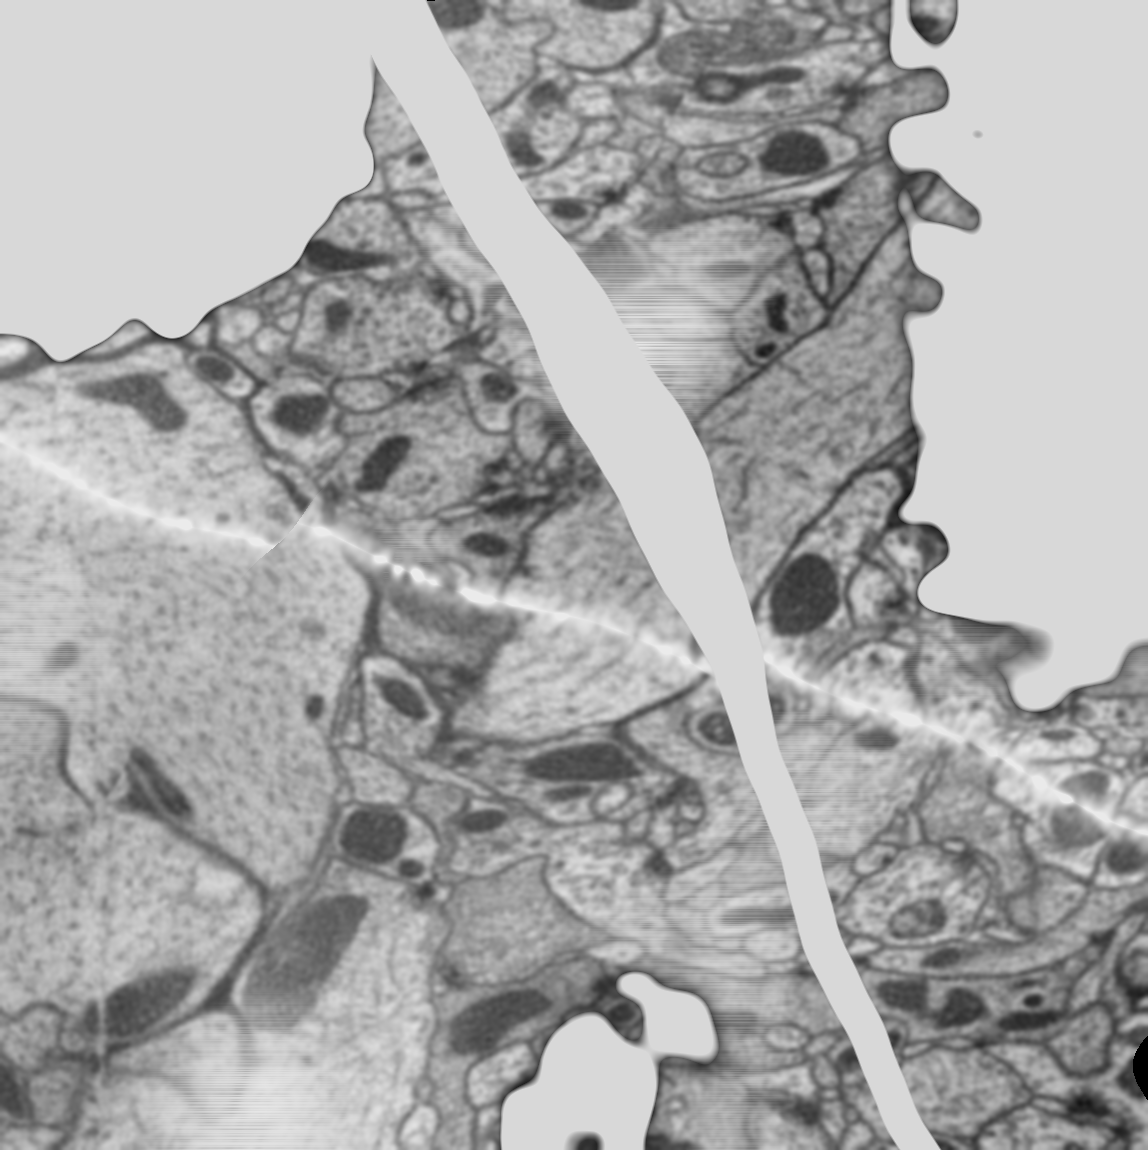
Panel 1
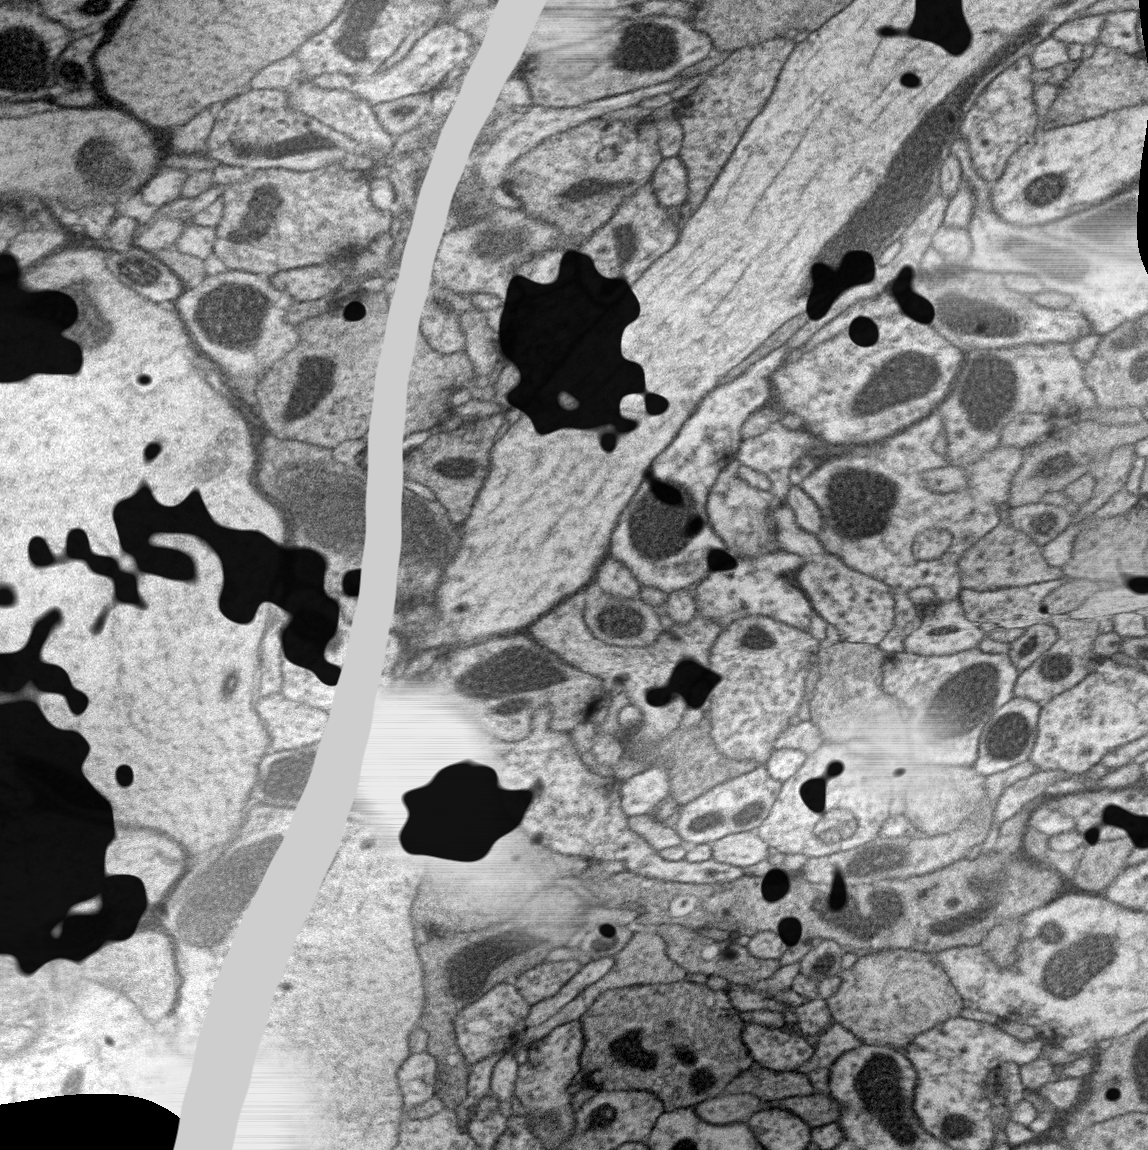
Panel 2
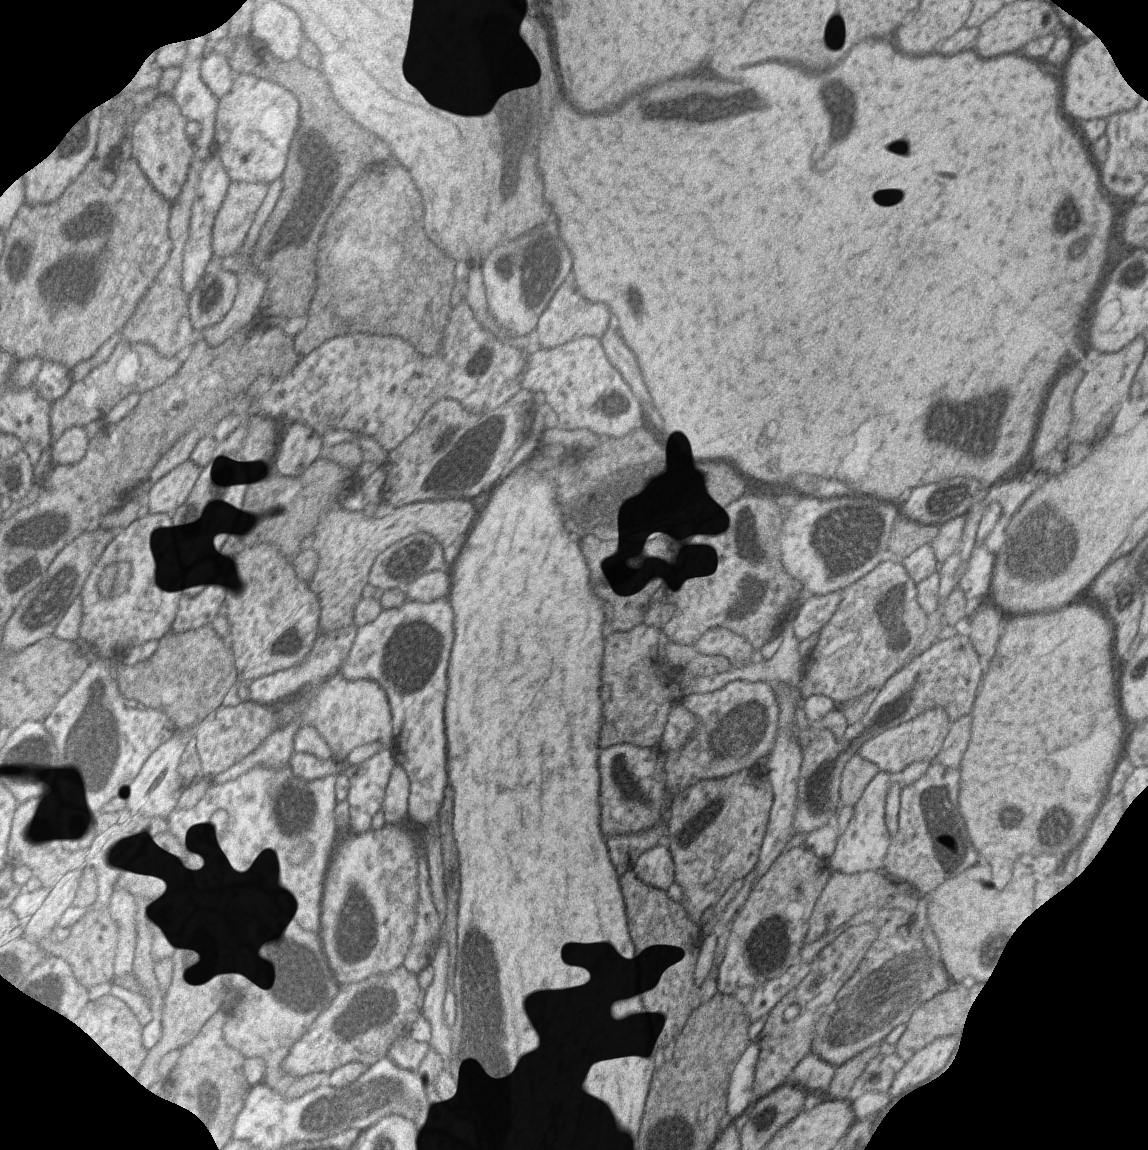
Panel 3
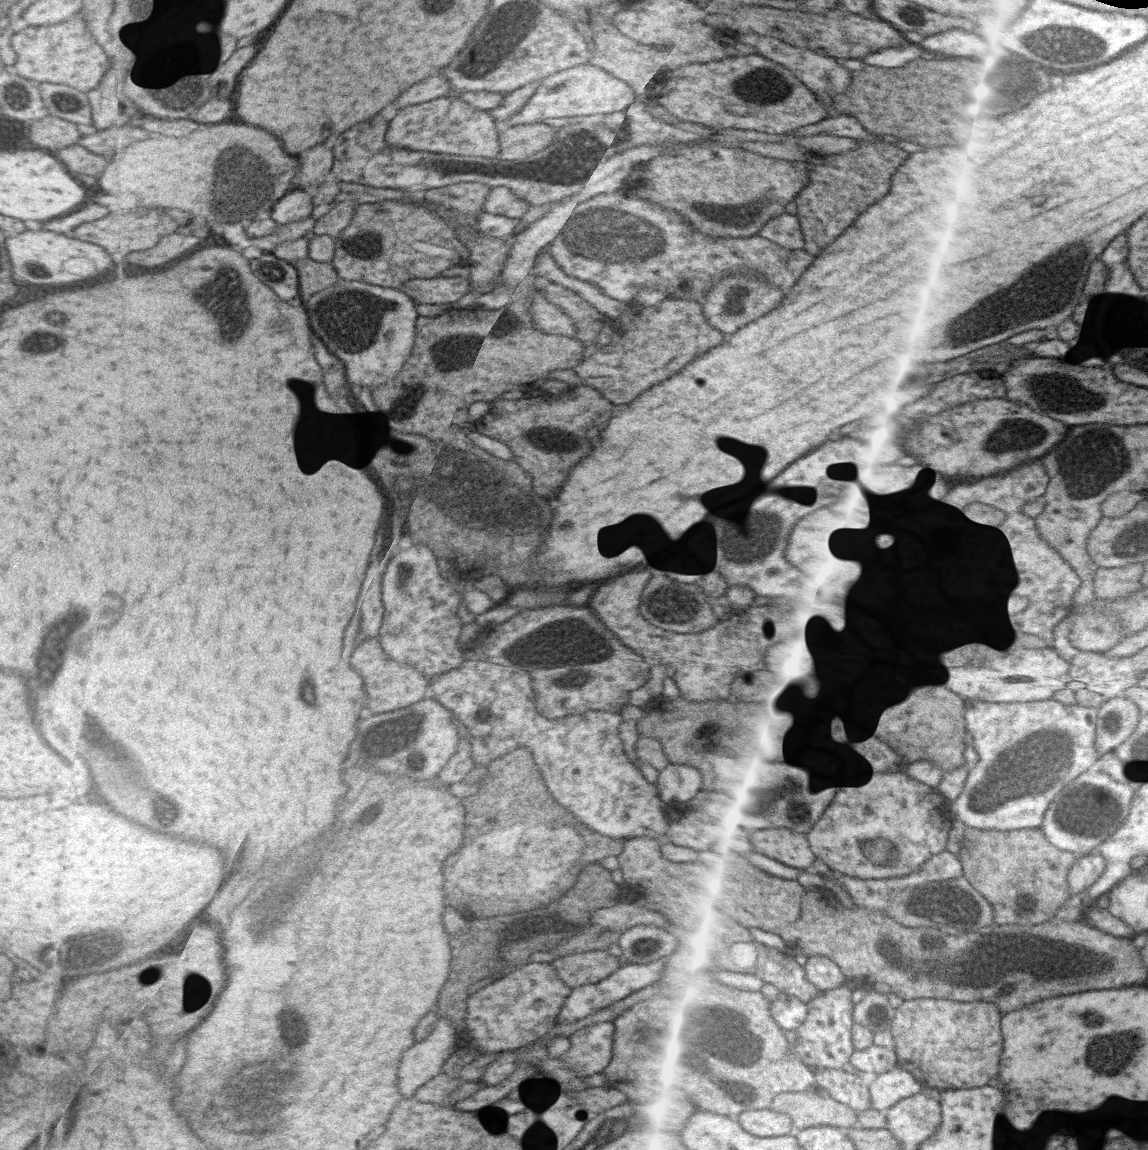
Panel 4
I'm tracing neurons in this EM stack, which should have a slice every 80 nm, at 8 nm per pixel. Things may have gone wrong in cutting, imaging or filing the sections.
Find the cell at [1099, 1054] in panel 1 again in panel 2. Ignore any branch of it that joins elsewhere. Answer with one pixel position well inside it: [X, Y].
[1001, 946]

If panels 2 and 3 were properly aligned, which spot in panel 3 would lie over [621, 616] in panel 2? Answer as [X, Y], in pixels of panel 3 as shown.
[408, 560]

